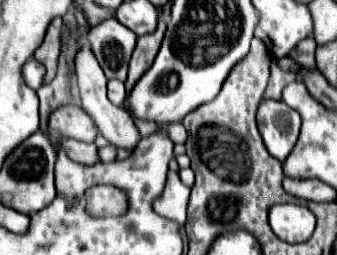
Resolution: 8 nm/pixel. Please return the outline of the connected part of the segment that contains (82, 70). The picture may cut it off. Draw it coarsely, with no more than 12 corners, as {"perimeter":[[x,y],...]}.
{"perimeter":[[89,43],[75,55],[85,111],[109,143],[133,151],[141,139],[125,107],[107,99],[107,77]]}

